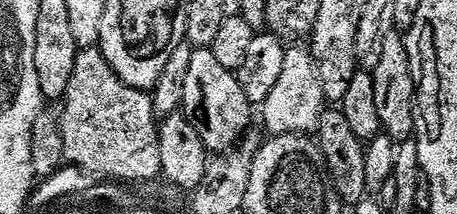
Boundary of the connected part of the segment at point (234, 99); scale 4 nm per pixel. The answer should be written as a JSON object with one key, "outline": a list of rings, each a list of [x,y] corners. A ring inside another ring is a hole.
{"outline":[[[210,48],[193,49],[186,69],[185,87],[182,91],[182,113],[194,124],[194,132],[209,152],[231,150],[249,129],[250,103],[238,84],[235,73],[218,64]],[[248,126],[248,127],[247,127]]]}

